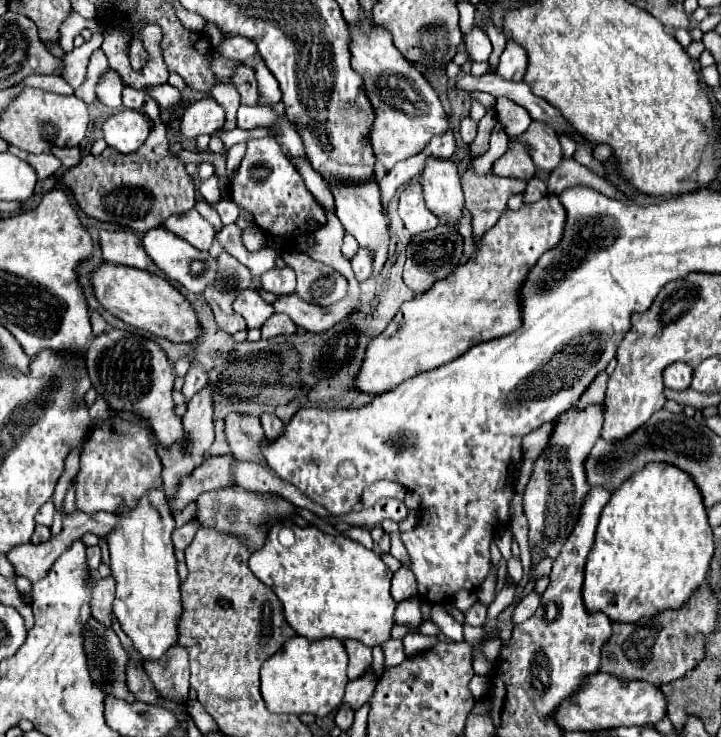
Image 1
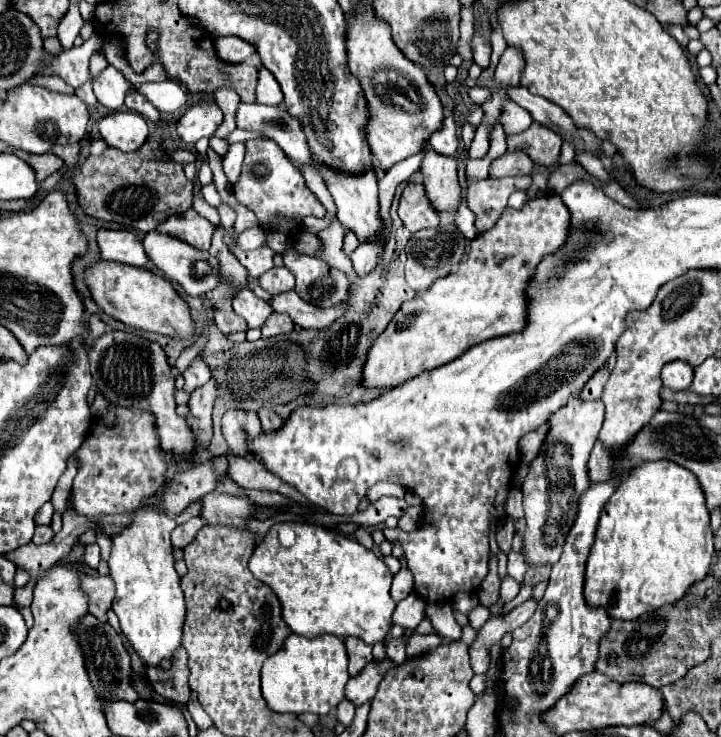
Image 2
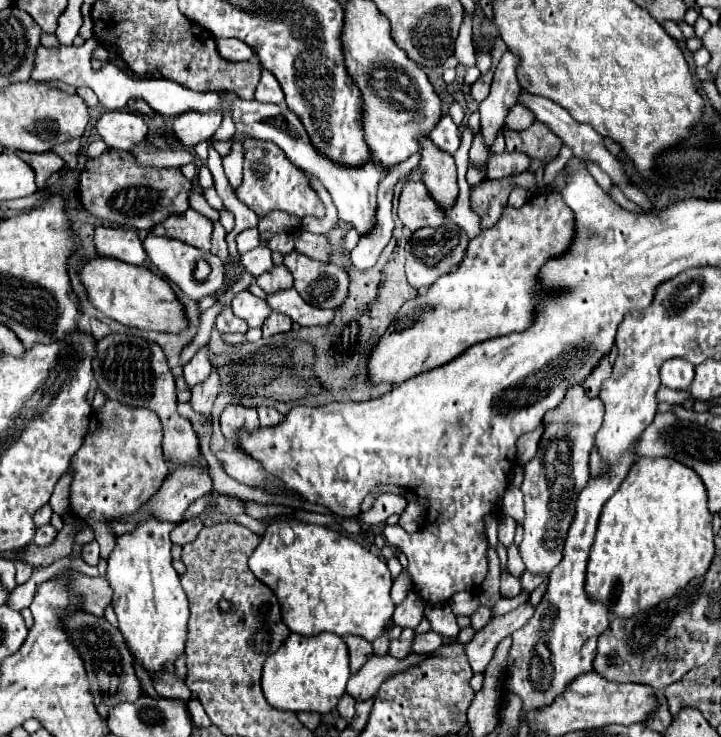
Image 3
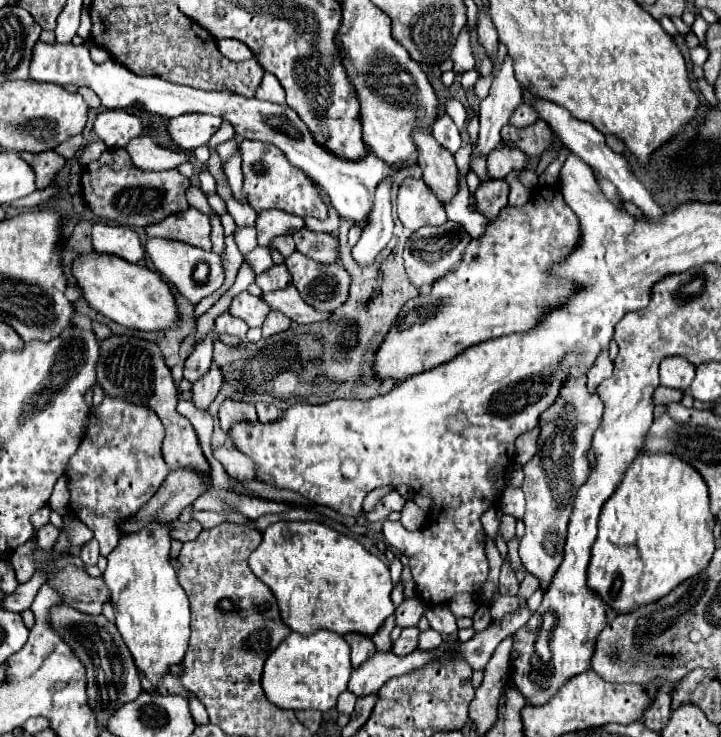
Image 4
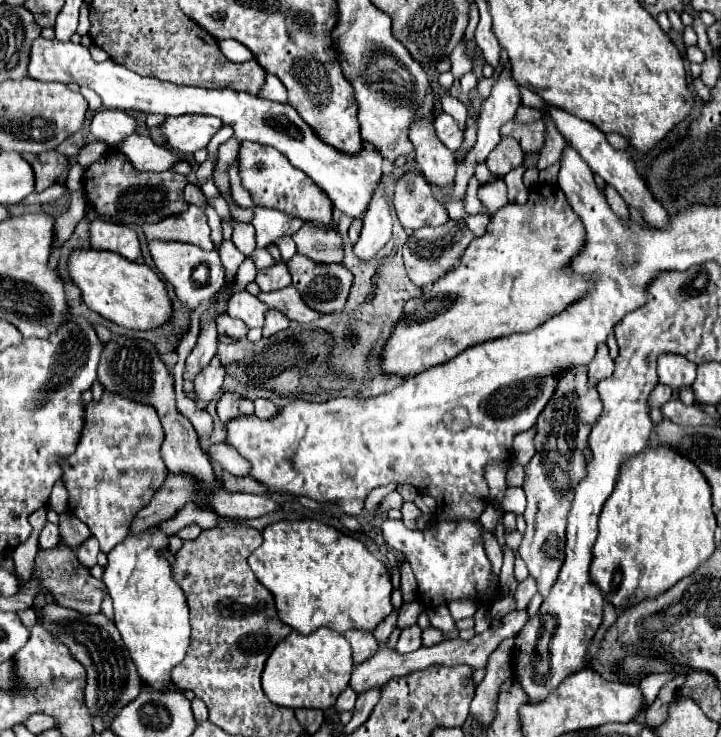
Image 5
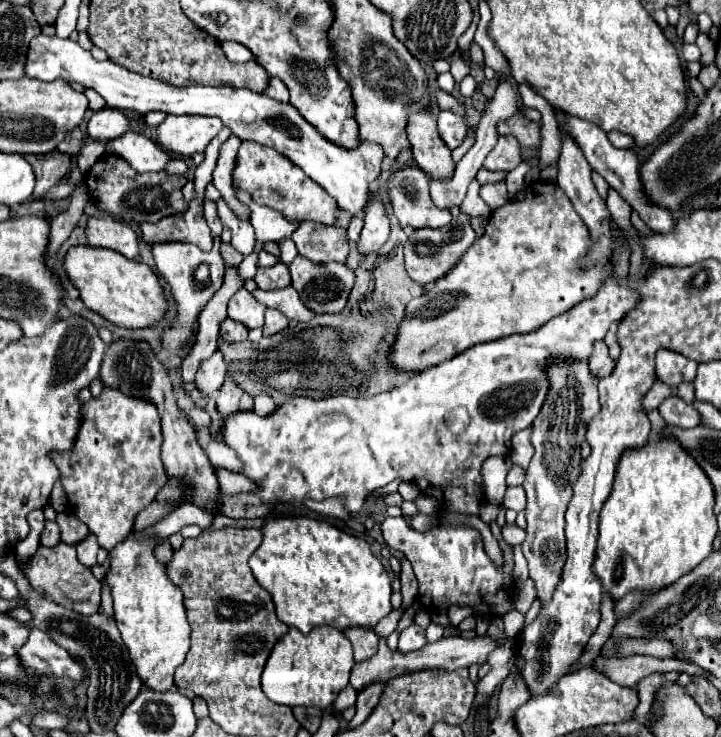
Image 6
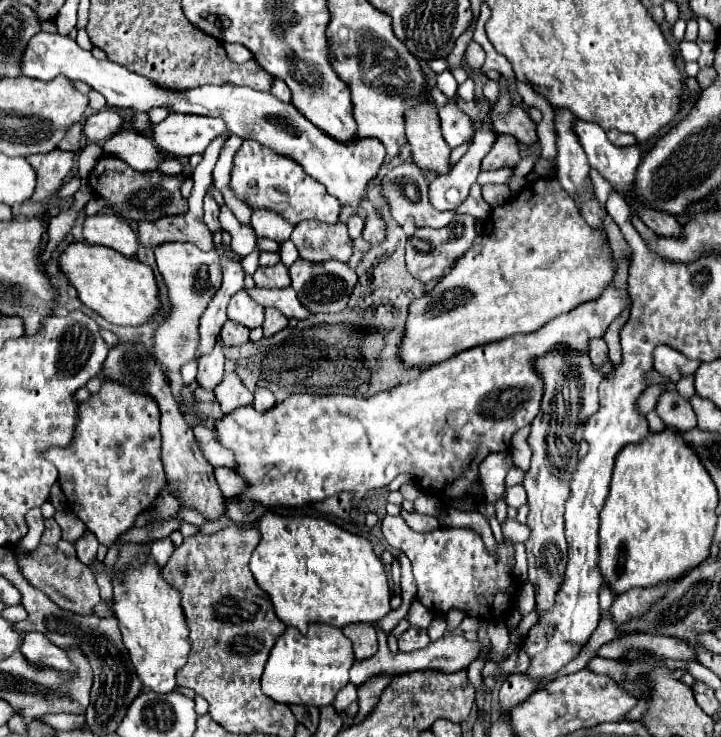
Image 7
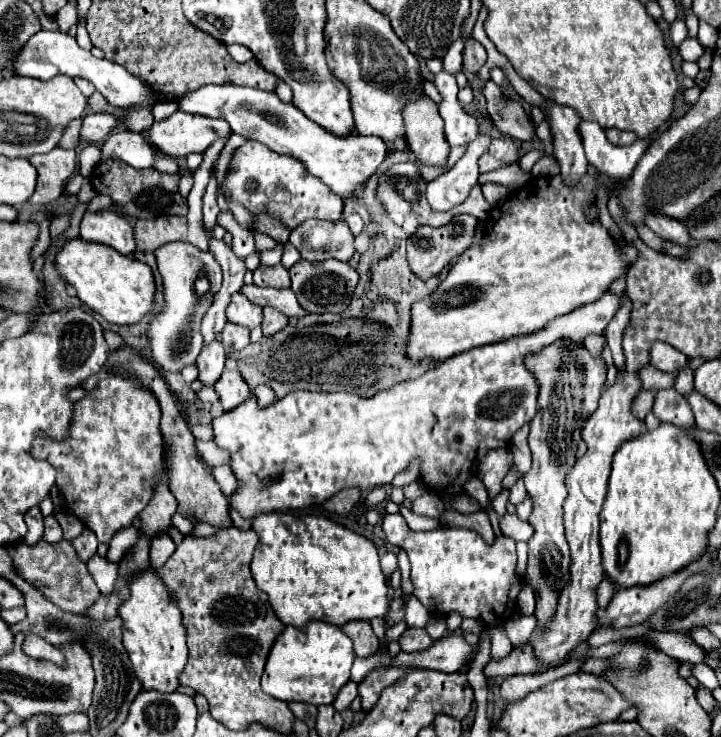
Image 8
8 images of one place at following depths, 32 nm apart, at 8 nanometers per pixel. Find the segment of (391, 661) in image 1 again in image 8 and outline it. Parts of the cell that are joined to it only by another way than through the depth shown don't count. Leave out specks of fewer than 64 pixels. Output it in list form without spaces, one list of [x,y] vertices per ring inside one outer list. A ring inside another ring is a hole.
[[[408,628],[398,644],[402,652],[418,652],[418,650],[426,650],[434,640],[428,636],[428,632],[424,628]]]

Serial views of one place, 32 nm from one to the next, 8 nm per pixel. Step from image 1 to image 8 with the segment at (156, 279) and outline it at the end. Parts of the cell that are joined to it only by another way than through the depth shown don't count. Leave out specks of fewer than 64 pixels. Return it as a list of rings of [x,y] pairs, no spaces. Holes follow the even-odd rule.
[[[70,240],[56,256],[56,270],[78,292],[78,298],[112,324],[138,324],[154,308],[154,276],[148,264],[104,244]]]

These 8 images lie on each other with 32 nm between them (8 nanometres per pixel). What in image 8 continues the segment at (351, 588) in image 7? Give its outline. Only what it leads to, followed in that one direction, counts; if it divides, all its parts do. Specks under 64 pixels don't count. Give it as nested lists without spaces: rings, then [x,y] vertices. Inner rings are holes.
[[[268,512],[268,514],[260,514],[254,518],[254,524],[252,528],[258,532],[260,536],[260,542],[254,550],[254,558],[252,558],[252,564],[250,564],[250,570],[252,570],[252,576],[254,576],[254,582],[260,590],[264,590],[270,598],[270,604],[276,612],[276,616],[288,626],[296,626],[296,628],[304,628],[304,624],[308,624],[310,620],[322,620],[322,622],[328,622],[328,624],[334,624],[334,626],[342,626],[350,620],[372,620],[372,618],[384,618],[386,612],[388,612],[388,580],[380,568],[380,558],[378,558],[378,552],[376,552],[376,546],[360,536],[360,534],[354,534],[352,530],[328,520],[326,516],[292,516],[292,514],[282,514],[282,512]]]

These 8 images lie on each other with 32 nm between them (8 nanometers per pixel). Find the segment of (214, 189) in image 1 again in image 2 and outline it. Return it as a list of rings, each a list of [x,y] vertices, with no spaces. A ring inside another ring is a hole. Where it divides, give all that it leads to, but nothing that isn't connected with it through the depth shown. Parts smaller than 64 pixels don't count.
[[[214,182],[202,186],[202,196],[204,196],[204,200],[206,200],[210,206],[218,206],[218,204],[222,202],[222,200],[220,200],[220,194],[218,194],[218,190],[216,190],[216,186],[214,186]]]

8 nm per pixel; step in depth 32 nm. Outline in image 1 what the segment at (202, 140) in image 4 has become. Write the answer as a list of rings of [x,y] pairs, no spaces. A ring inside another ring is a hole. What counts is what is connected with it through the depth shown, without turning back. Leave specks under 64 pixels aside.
[[[206,96],[186,108],[184,118],[180,120],[180,132],[184,134],[184,138],[196,140],[200,134],[212,134],[214,130],[222,128],[224,122],[224,108],[212,96]]]

